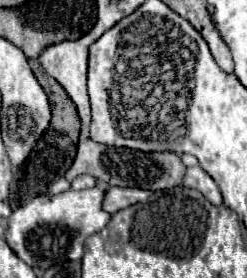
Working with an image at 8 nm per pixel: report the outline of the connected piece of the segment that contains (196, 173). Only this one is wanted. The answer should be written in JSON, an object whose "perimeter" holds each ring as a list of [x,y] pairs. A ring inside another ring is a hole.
{"perimeter":[[[187,168],[185,178],[183,178],[183,186],[185,188],[195,188],[199,190],[213,206],[221,206],[221,192],[219,186],[215,184],[215,180],[203,170],[203,168]]]}

